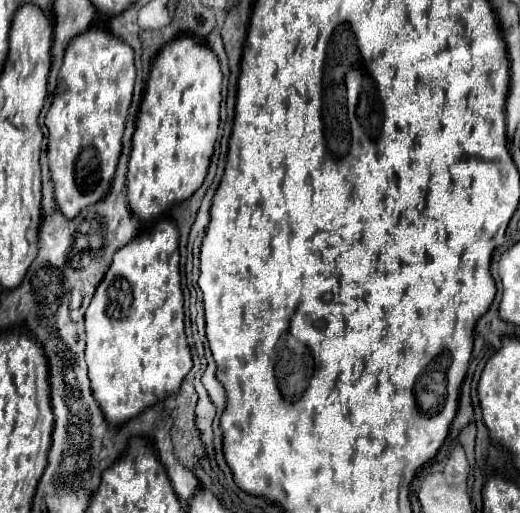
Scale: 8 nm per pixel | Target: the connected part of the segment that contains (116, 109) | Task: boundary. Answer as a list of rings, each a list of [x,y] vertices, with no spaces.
[[[91,27],[85,33],[71,39],[65,51],[63,67],[59,71],[57,91],[53,95],[53,103],[45,117],[45,125],[49,129],[47,159],[49,159],[51,179],[55,185],[55,203],[67,219],[73,219],[75,215],[79,215],[83,207],[97,203],[109,191],[111,179],[117,169],[117,159],[121,155],[121,137],[133,95],[133,85],[135,85],[135,65],[133,65],[133,49],[129,43],[121,41],[111,31],[103,31],[99,27]]]

